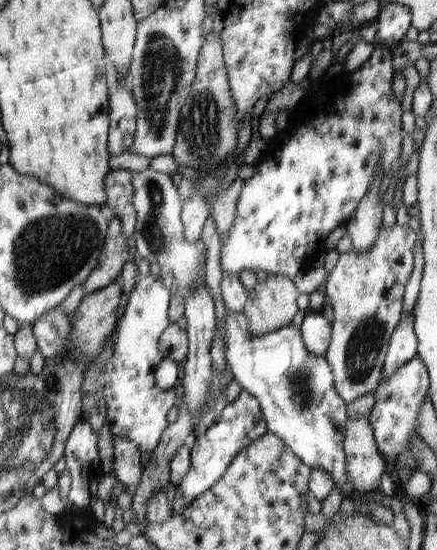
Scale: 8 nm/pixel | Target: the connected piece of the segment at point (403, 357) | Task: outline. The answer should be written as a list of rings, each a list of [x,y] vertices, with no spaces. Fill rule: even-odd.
[[[412,312],[404,314],[400,326],[395,329],[391,337],[390,352],[387,353],[386,366],[383,369],[383,380],[397,374],[397,370],[404,366],[418,354],[418,337],[414,331],[414,317]]]

